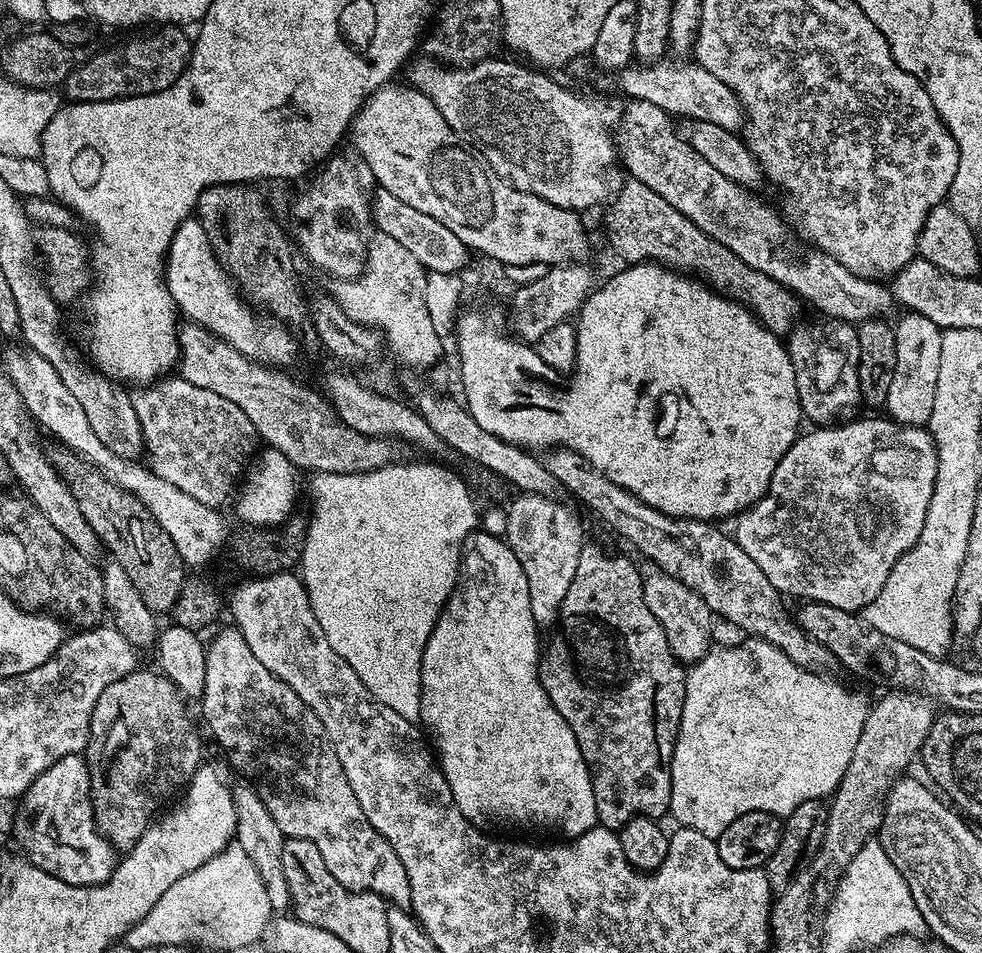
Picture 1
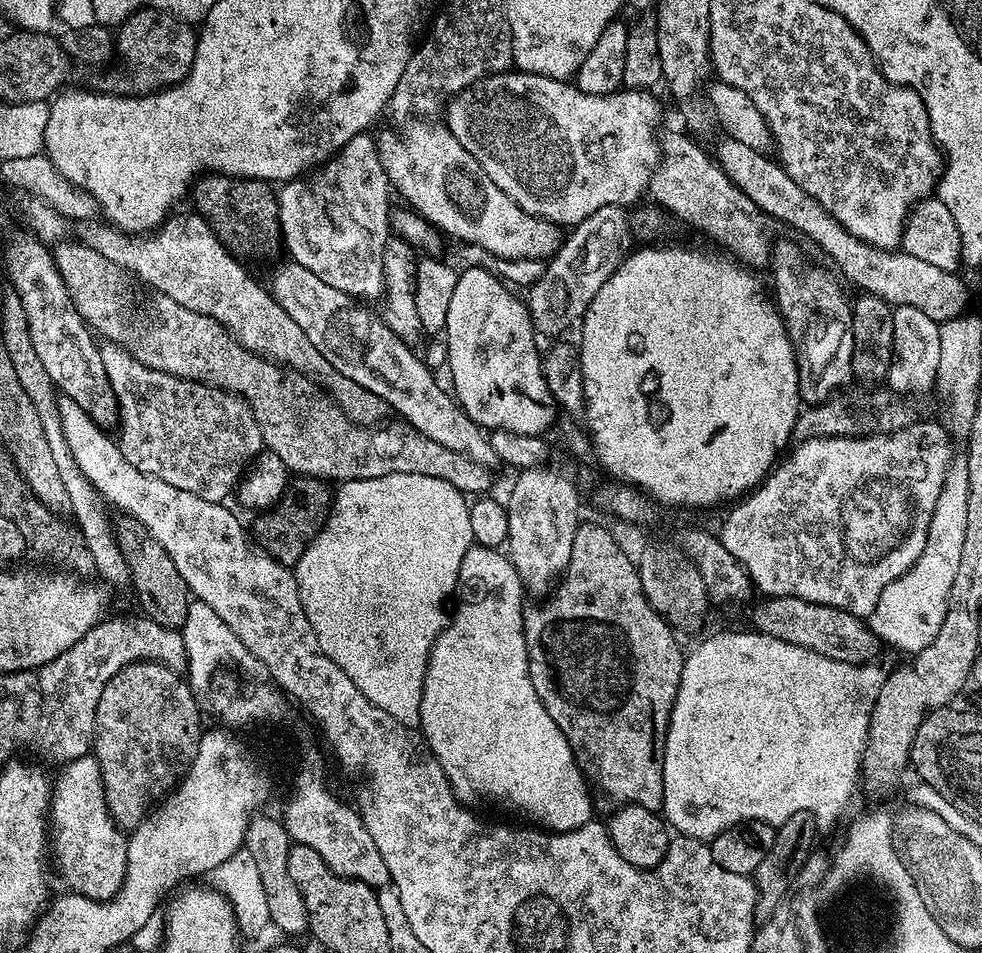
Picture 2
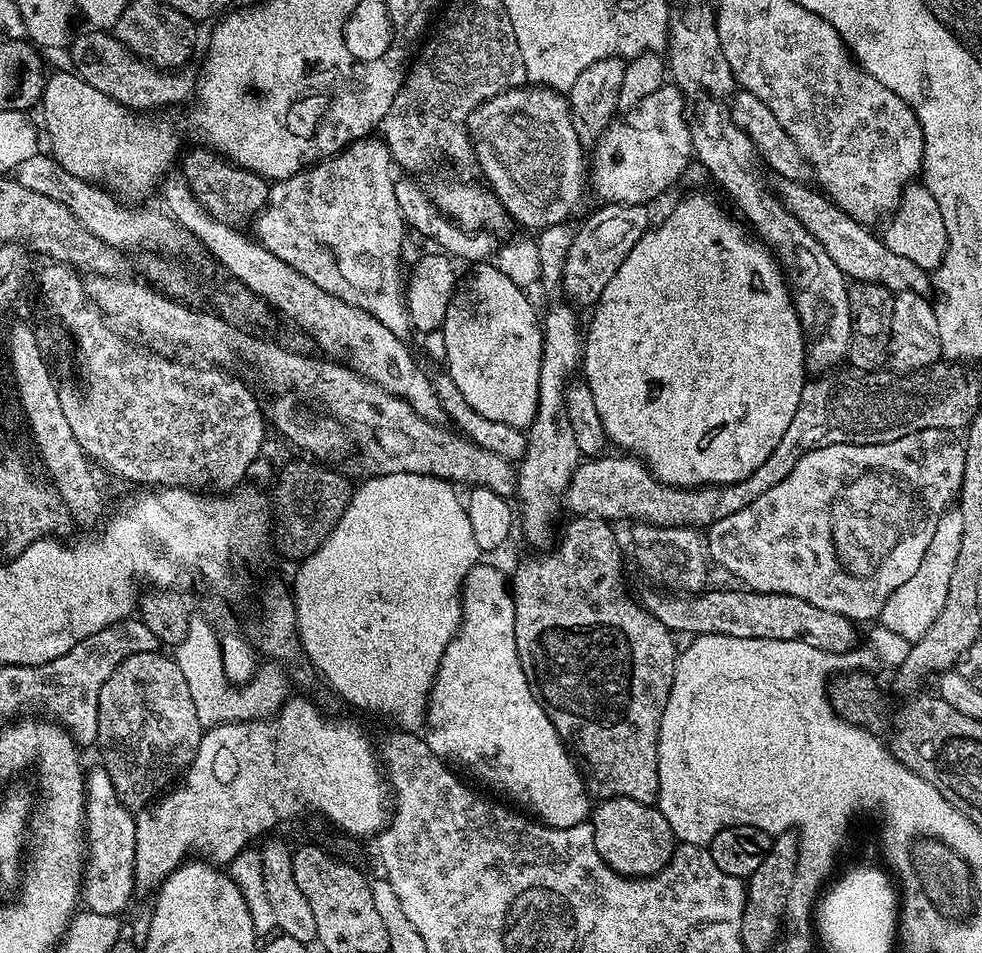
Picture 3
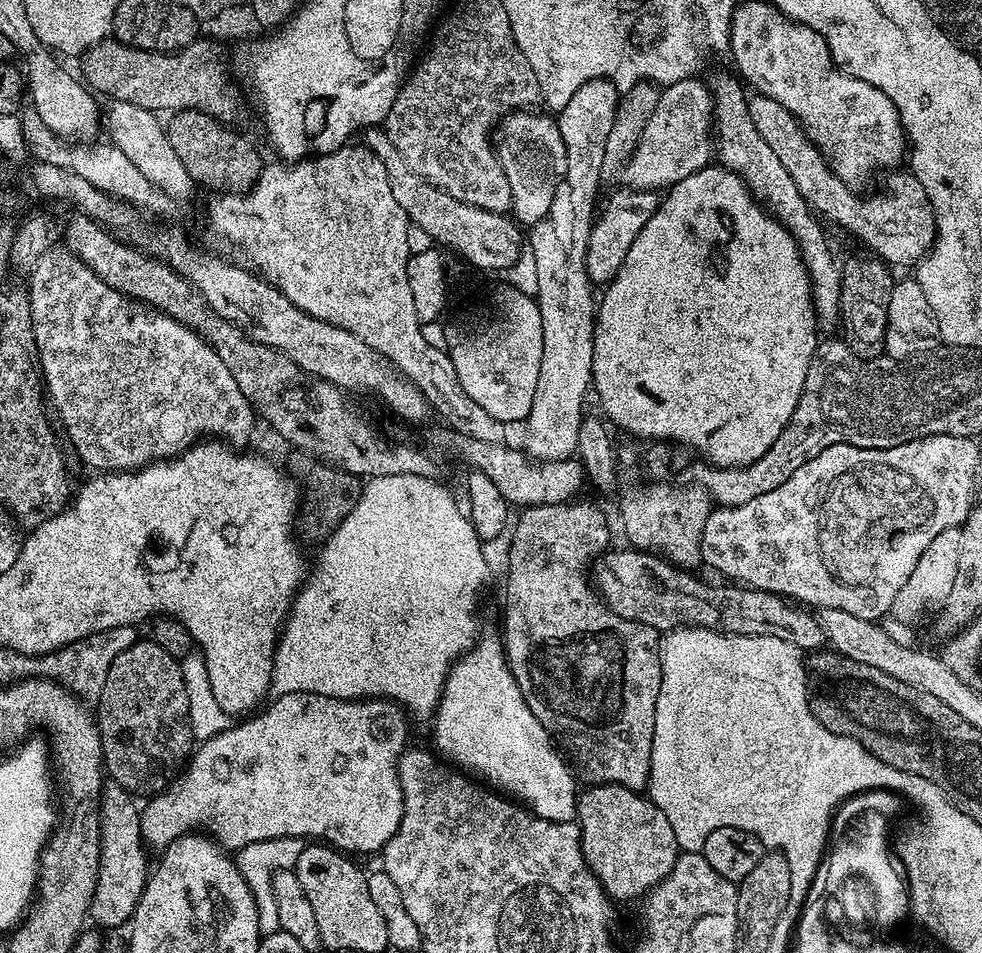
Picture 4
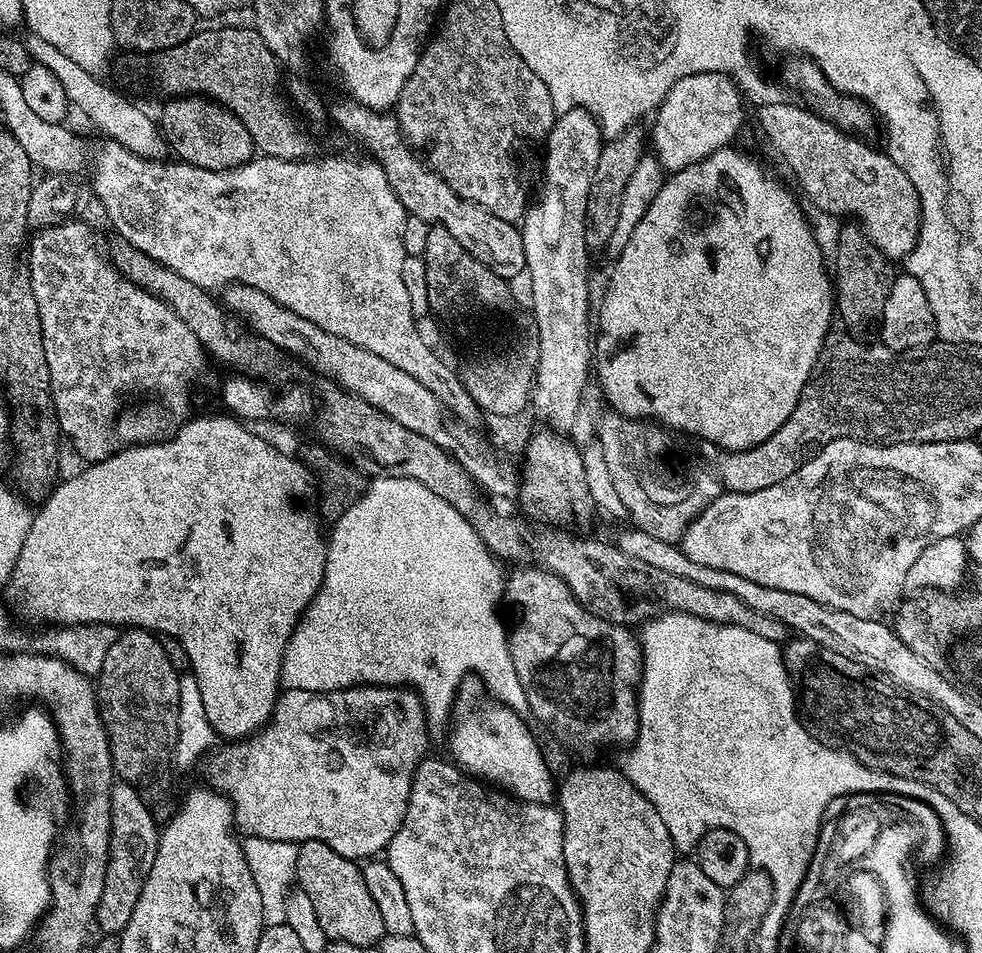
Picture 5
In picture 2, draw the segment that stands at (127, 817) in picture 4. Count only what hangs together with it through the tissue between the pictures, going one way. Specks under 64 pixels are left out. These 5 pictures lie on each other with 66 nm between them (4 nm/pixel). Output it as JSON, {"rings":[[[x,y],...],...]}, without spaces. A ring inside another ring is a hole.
{"rings":[[[89,754],[77,760],[67,761],[60,772],[60,781],[55,781],[50,801],[50,844],[56,848],[54,864],[60,867],[60,874],[71,891],[95,900],[113,900],[122,890],[122,882],[128,869],[128,836],[119,828],[106,806],[106,794],[102,786],[102,770],[95,755]]]}

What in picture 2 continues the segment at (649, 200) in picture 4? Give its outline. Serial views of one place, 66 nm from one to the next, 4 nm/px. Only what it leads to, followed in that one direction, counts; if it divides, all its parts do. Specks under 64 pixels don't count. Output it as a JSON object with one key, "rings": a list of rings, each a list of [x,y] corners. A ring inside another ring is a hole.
{"rings":[[[619,204],[594,210],[590,218],[575,225],[569,232],[572,233],[563,237],[560,248],[547,261],[540,280],[532,283],[526,292],[532,326],[541,337],[556,336],[583,317],[590,302],[594,302],[594,294],[602,290],[606,278],[610,278],[624,261],[632,236],[634,240],[629,209]]]}

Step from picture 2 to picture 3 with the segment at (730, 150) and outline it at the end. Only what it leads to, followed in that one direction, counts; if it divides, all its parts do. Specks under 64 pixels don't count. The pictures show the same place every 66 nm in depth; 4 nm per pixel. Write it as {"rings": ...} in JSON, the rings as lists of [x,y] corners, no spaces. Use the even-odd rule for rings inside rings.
{"rings":[[[799,180],[779,181],[778,195],[790,214],[822,242],[826,254],[834,258],[834,263],[838,265],[838,270],[842,270],[849,281],[864,281],[866,283],[878,284],[886,287],[893,294],[898,292],[916,292],[920,296],[928,296],[933,291],[934,284],[930,279],[929,269],[916,266],[910,262],[910,258],[902,258],[899,254],[894,254],[892,250],[884,245],[883,239],[879,235],[872,233],[871,227],[865,226],[860,221],[855,220],[850,214],[828,199],[823,191],[815,187],[808,187]],[[816,191],[816,192],[815,192]]]}

